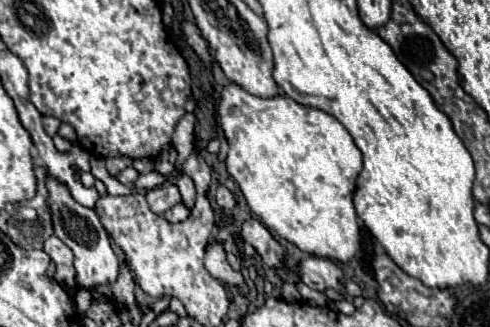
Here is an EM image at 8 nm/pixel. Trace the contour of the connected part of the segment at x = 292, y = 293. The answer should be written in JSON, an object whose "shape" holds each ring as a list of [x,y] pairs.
{"shape":[[[284,282],[282,298],[284,298],[286,302],[300,302],[300,300],[302,300],[302,298],[300,298],[300,292],[298,292],[298,288],[296,288],[296,284],[292,284],[292,282]]]}

